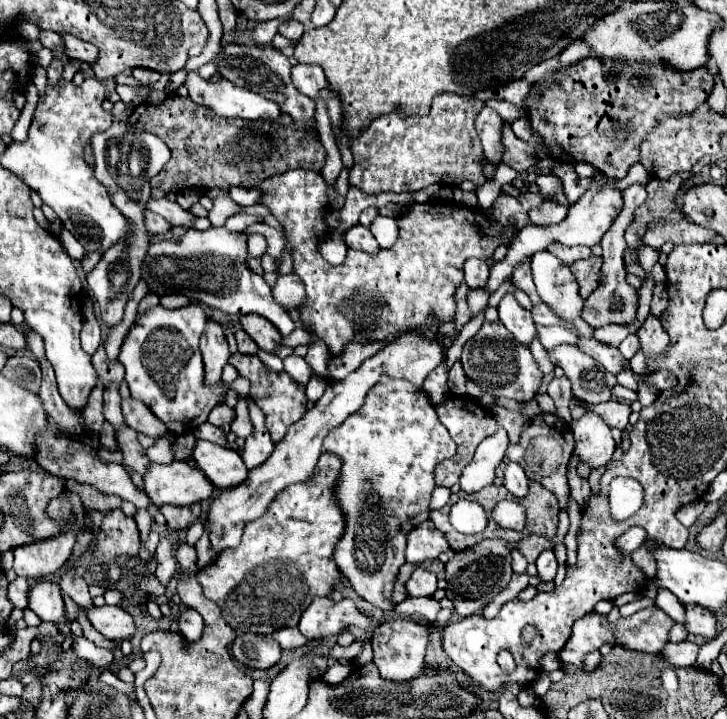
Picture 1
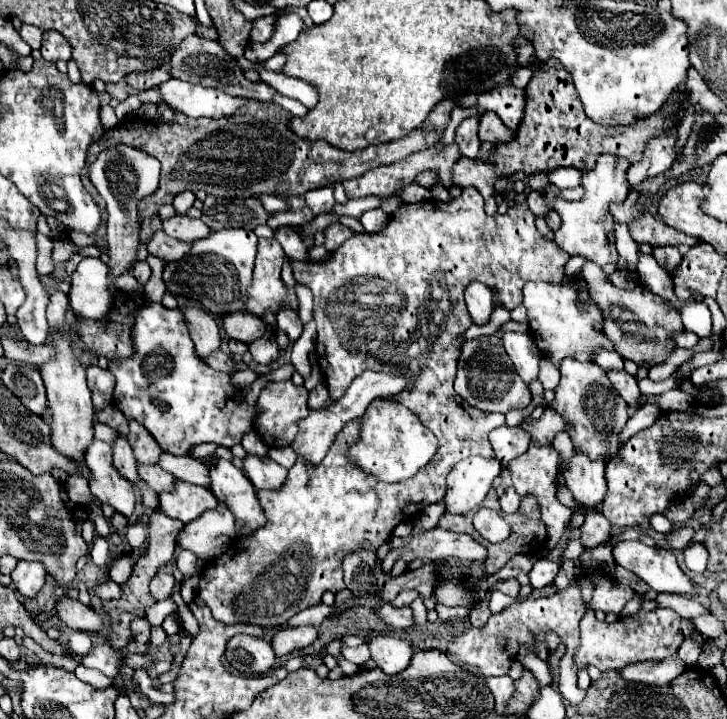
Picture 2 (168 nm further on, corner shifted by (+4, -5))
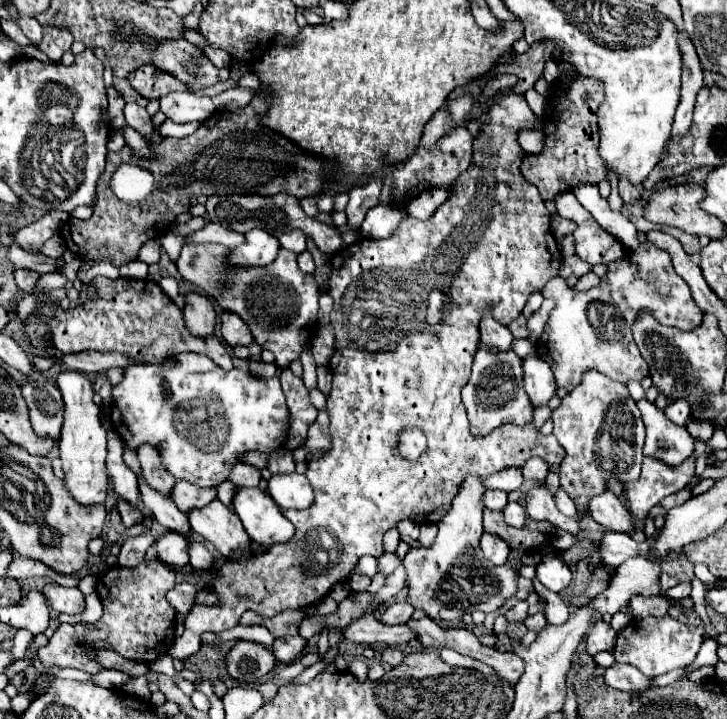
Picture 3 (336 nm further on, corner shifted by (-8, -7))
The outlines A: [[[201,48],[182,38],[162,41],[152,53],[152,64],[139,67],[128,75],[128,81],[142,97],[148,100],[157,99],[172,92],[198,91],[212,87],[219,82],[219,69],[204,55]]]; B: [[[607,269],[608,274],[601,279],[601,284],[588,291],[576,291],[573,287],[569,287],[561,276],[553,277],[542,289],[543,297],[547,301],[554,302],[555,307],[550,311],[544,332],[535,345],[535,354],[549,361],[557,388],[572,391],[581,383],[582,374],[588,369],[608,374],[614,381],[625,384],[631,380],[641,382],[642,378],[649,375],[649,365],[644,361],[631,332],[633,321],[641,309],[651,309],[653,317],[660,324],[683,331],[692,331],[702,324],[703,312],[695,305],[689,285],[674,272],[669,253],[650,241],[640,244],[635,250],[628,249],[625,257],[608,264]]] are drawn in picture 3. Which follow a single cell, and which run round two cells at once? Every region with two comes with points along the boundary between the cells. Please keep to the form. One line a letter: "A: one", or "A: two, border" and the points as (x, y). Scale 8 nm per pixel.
A: two, border (152, 64), (179, 78), (189, 89)
B: one

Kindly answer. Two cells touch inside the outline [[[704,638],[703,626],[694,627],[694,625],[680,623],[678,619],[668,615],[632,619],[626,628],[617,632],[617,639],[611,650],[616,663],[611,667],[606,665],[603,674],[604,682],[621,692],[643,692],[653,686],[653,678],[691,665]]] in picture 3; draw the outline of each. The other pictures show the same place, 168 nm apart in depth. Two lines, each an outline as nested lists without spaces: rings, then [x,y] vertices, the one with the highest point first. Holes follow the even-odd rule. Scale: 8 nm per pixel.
[[[668,615],[649,616],[632,619],[626,628],[617,632],[611,654],[614,655],[617,663],[633,665],[646,676],[655,678],[668,671],[691,665],[704,638],[703,626],[694,627],[694,625],[680,623],[678,619]]]
[[[614,663],[611,667],[606,665],[603,674],[606,685],[625,693],[643,692],[653,686],[653,678],[641,673],[633,665]]]

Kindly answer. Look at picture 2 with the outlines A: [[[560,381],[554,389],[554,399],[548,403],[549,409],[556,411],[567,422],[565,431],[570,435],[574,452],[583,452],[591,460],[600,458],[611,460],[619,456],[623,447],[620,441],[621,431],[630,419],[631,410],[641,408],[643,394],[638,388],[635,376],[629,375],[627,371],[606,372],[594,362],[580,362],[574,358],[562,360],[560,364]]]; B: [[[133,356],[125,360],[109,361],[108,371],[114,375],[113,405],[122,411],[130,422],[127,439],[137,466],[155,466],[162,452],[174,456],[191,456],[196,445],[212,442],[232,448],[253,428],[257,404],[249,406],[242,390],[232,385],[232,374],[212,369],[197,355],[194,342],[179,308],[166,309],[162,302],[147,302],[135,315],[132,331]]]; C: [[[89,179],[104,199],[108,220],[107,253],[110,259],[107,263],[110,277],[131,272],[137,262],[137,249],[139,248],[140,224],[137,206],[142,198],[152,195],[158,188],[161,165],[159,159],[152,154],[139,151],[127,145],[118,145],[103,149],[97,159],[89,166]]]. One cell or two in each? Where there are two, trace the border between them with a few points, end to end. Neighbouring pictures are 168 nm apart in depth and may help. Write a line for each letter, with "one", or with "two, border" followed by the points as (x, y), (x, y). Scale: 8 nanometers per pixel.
A: two, border (607, 372), (611, 385), (630, 410)
B: two, border (130, 422), (133, 419), (139, 422), (162, 451)
C: one

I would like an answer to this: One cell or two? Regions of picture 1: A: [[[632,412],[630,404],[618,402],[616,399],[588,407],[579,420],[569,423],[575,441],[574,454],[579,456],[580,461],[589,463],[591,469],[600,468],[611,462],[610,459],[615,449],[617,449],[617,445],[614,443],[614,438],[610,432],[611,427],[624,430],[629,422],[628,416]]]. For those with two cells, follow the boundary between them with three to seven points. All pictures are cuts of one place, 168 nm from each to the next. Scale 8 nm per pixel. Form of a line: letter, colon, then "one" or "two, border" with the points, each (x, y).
A: two, border (589, 408), (595, 411), (610, 427)

